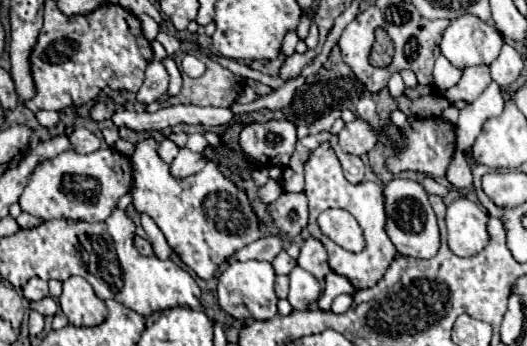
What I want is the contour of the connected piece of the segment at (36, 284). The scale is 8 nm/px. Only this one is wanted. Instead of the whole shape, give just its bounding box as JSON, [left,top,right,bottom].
[23,278,49,300]

